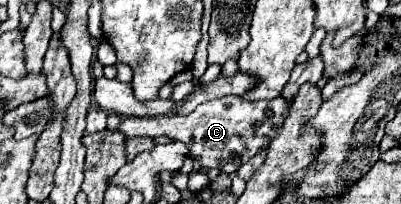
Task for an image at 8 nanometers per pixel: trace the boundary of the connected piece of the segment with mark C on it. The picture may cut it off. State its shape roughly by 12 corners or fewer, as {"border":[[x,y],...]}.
{"border":[[221,97],[187,117],[127,117],[125,137],[161,135],[235,173],[279,133],[287,101]]}

